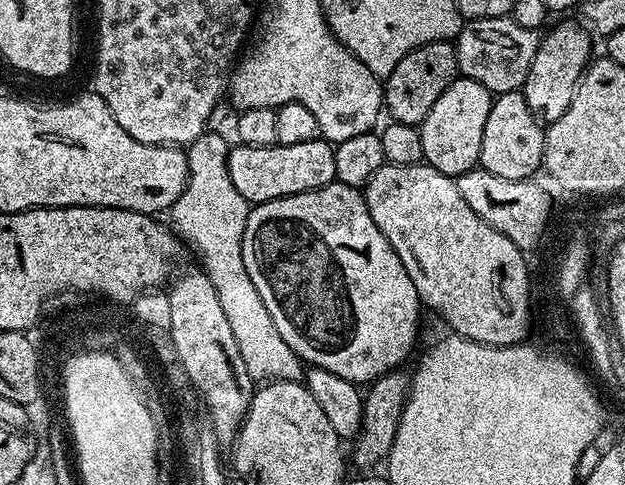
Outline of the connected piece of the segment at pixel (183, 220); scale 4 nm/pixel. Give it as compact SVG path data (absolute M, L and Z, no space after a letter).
M214 129L202 133L186 148L187 185L179 198L171 204L170 224L186 244L188 241L195 245L199 252L199 257L203 260L202 272L213 283L217 299L221 299L225 319L229 319L229 328L233 330L233 339L237 339L237 347L241 350L241 359L245 359L249 375L259 383L302 382L305 377L304 362L291 350L289 343L285 343L285 339L277 335L277 327L273 327L273 315L265 311L265 303L261 295L257 295L257 287L253 287L249 271L245 271L241 247L249 203L243 198L241 191L233 187L233 179L229 179L227 167L230 148L230 142Z

